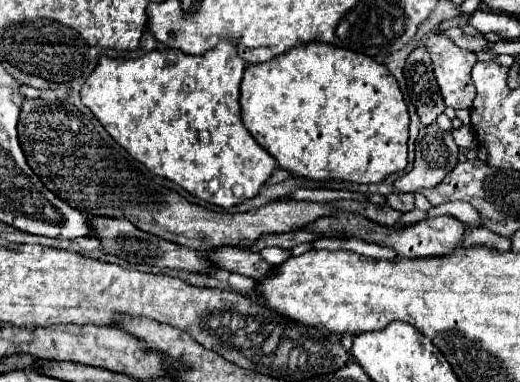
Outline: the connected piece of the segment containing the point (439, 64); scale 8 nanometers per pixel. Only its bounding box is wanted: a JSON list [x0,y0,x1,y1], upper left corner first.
[423,34,477,110]

